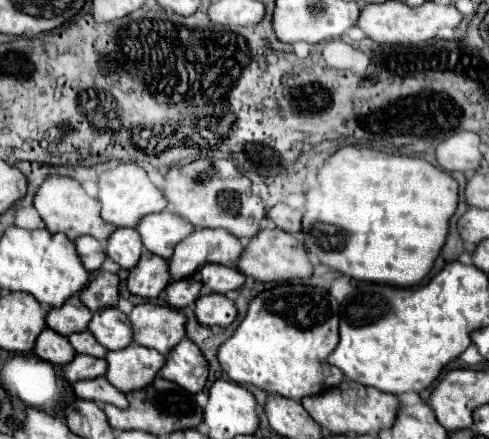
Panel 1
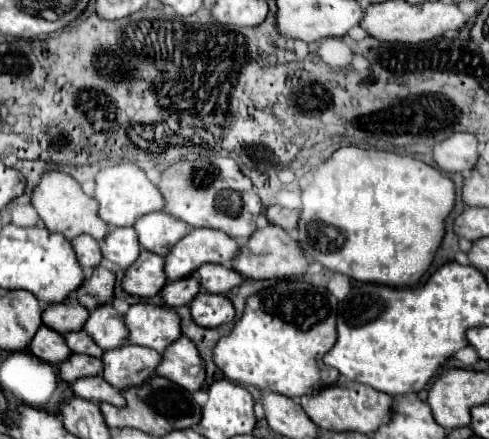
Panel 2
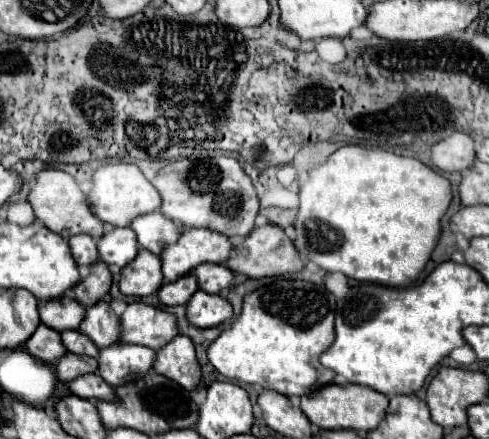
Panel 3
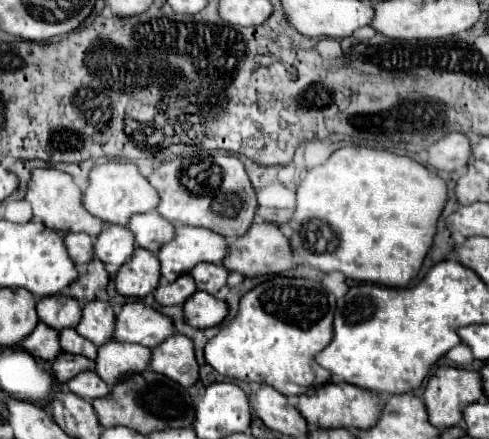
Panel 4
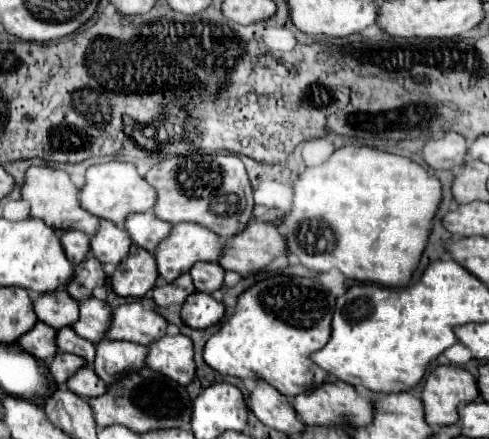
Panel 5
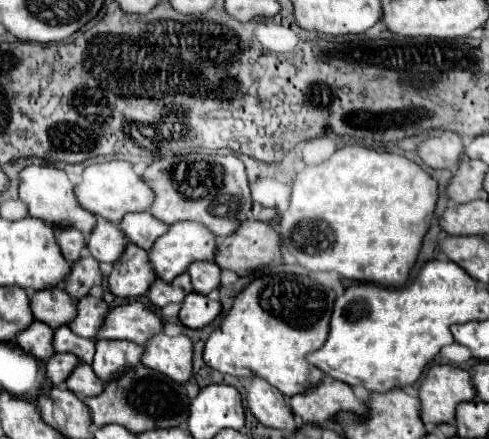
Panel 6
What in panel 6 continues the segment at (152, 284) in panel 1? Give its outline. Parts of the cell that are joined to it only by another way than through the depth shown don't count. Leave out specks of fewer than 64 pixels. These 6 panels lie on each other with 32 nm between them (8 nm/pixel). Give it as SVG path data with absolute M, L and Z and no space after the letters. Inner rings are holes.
M128 244L124 256L114 264L108 276L108 286L116 296L136 298L144 296L154 280L156 272L152 272L152 264L148 264L148 252L136 244Z

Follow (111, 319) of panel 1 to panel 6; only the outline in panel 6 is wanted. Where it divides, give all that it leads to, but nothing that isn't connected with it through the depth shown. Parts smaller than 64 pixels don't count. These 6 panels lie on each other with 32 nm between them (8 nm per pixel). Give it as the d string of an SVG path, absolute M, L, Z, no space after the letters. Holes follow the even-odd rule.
M86 296L78 302L78 316L68 324L72 332L76 332L82 338L96 340L96 332L100 330L100 324L104 324L104 316L108 314L108 304L100 298Z

